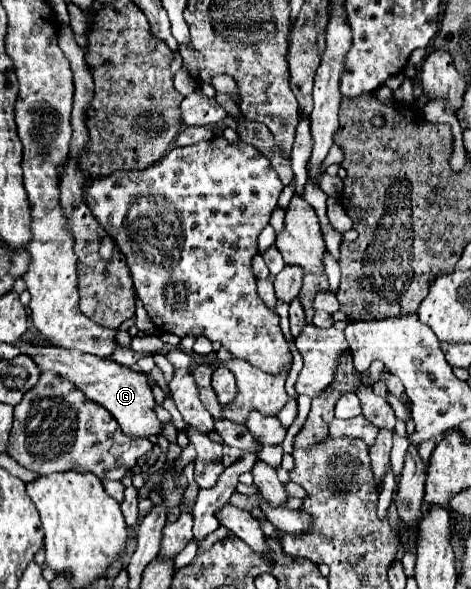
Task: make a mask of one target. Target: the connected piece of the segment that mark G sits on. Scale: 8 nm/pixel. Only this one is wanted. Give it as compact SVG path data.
M17 341L17 347L31 355L41 371L53 371L63 379L75 383L91 401L103 405L113 419L119 423L121 431L133 439L137 437L159 437L163 431L163 423L155 415L155 399L153 391L147 385L147 377L133 369L127 369L113 359L97 359L95 355L85 355L79 351L65 351L59 347L41 347L31 343Z

